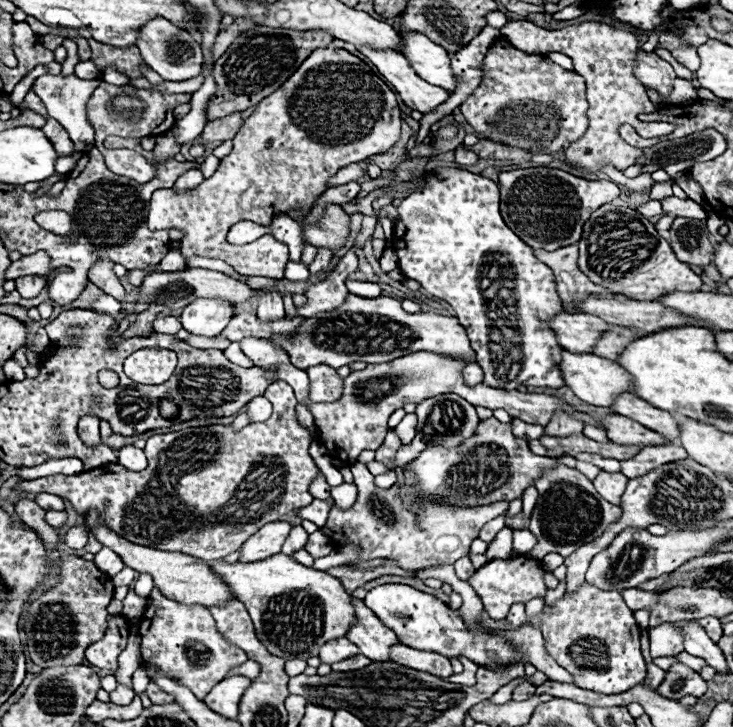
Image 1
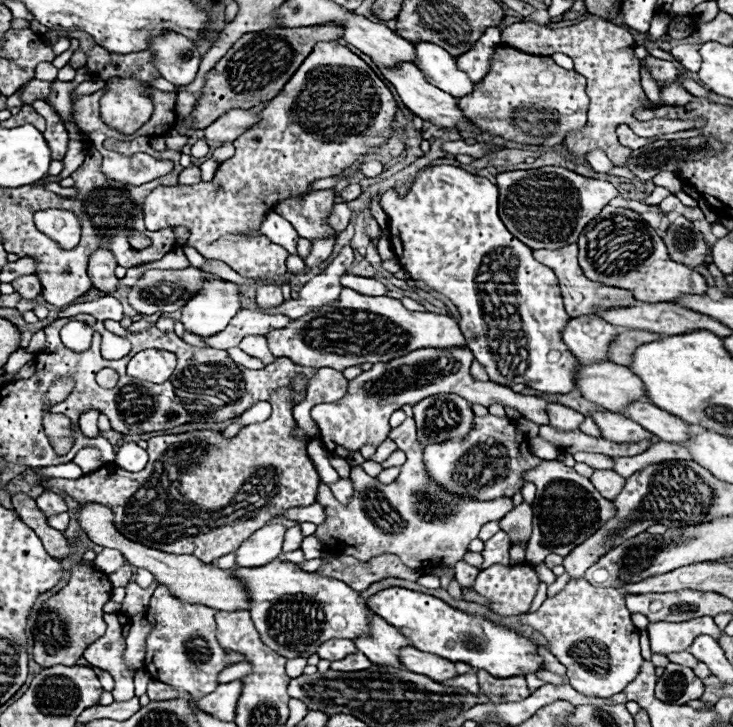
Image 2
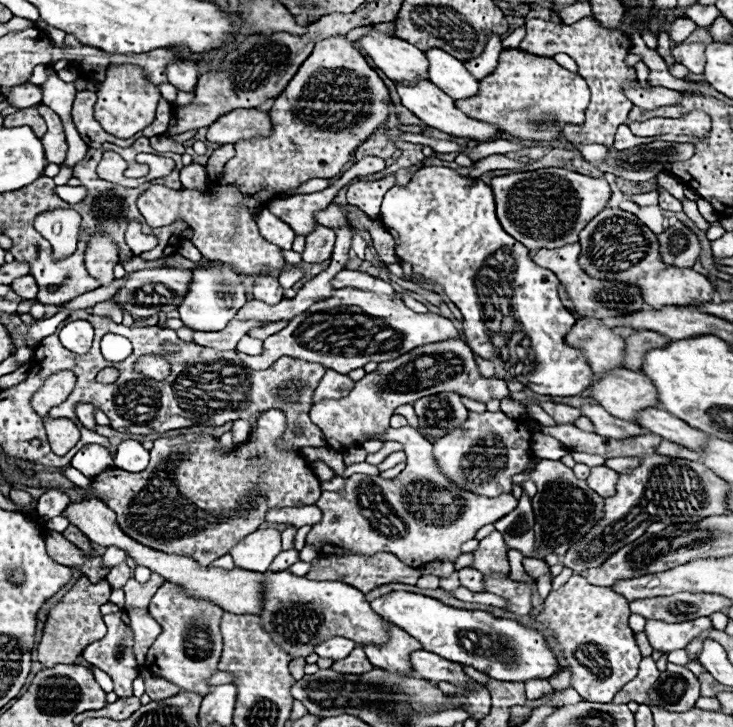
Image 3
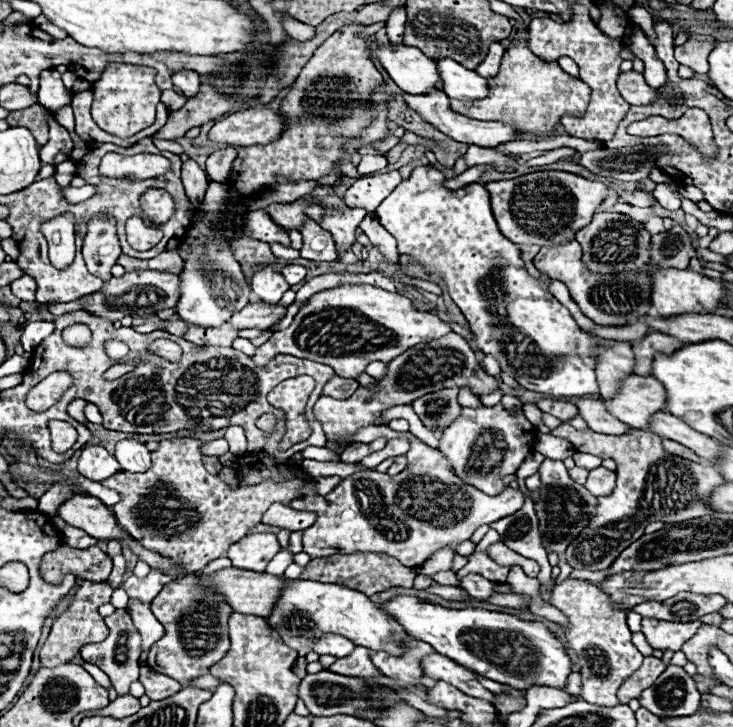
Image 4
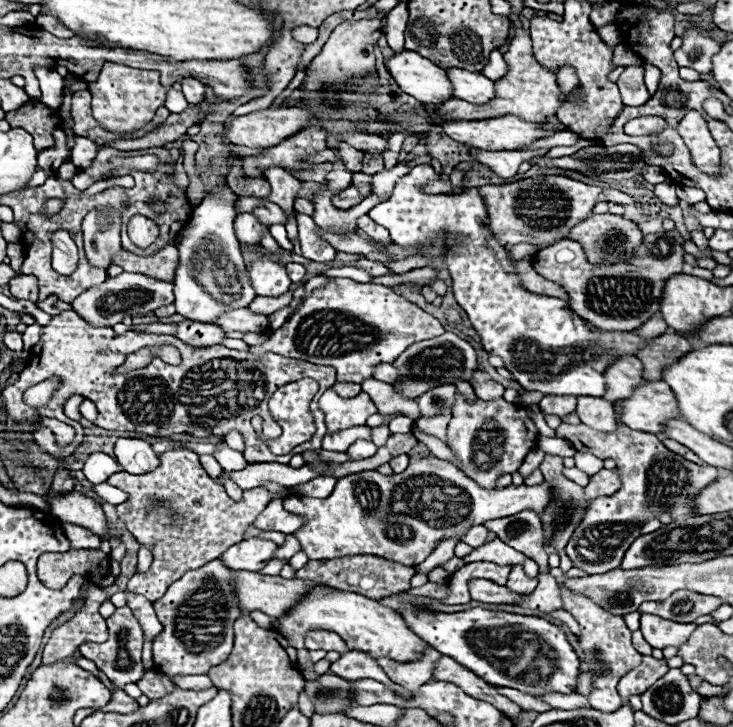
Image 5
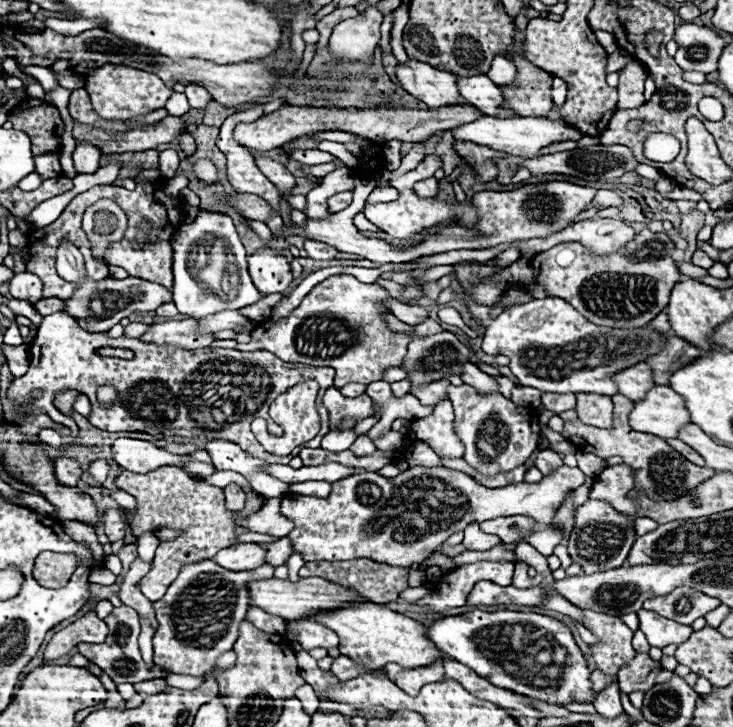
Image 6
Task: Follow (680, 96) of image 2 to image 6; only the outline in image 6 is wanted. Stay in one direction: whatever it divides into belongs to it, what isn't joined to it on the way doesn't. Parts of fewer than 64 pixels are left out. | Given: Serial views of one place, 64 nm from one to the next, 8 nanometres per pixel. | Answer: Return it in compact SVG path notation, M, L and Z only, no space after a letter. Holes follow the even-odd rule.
M630 62L620 70L618 108L638 108L644 104L644 80L648 70L640 62Z

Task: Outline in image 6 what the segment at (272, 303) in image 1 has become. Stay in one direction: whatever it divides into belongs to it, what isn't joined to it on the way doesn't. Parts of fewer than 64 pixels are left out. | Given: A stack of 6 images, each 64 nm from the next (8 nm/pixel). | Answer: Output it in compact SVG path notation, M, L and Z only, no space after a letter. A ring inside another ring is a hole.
M260 248L248 256L248 270L254 286L262 294L286 290L286 256L270 248Z

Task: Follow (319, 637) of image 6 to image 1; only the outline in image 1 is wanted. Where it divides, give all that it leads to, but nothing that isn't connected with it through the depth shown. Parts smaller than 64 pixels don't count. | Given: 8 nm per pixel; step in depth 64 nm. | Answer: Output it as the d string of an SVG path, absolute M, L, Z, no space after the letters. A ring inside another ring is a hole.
M336 638L336 640L330 640L330 642L326 642L322 648L320 648L320 660L324 662L324 664L336 664L336 662L340 662L340 660L346 660L346 658L350 658L350 656L356 656L360 650L358 650L358 646L354 644L354 642L350 642L350 640L346 640L346 638Z

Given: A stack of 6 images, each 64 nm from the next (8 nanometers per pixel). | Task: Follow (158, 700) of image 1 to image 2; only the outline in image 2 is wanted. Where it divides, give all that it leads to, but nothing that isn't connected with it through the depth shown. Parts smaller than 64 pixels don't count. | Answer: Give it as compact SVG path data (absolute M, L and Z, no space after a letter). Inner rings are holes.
M150 680L150 684L148 684L148 696L150 696L150 700L174 700L174 698L180 696L180 692L174 690L168 684L162 684L158 680Z

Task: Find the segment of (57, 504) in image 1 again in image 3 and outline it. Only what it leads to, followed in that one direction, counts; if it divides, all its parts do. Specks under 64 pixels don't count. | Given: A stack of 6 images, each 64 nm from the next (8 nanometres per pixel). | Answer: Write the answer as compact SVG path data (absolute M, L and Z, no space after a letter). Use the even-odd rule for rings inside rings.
M48 490L44 492L40 498L38 498L38 508L36 512L44 518L44 520L50 520L54 516L60 516L64 510L66 510L66 504L70 504L68 496L58 492L58 490Z

